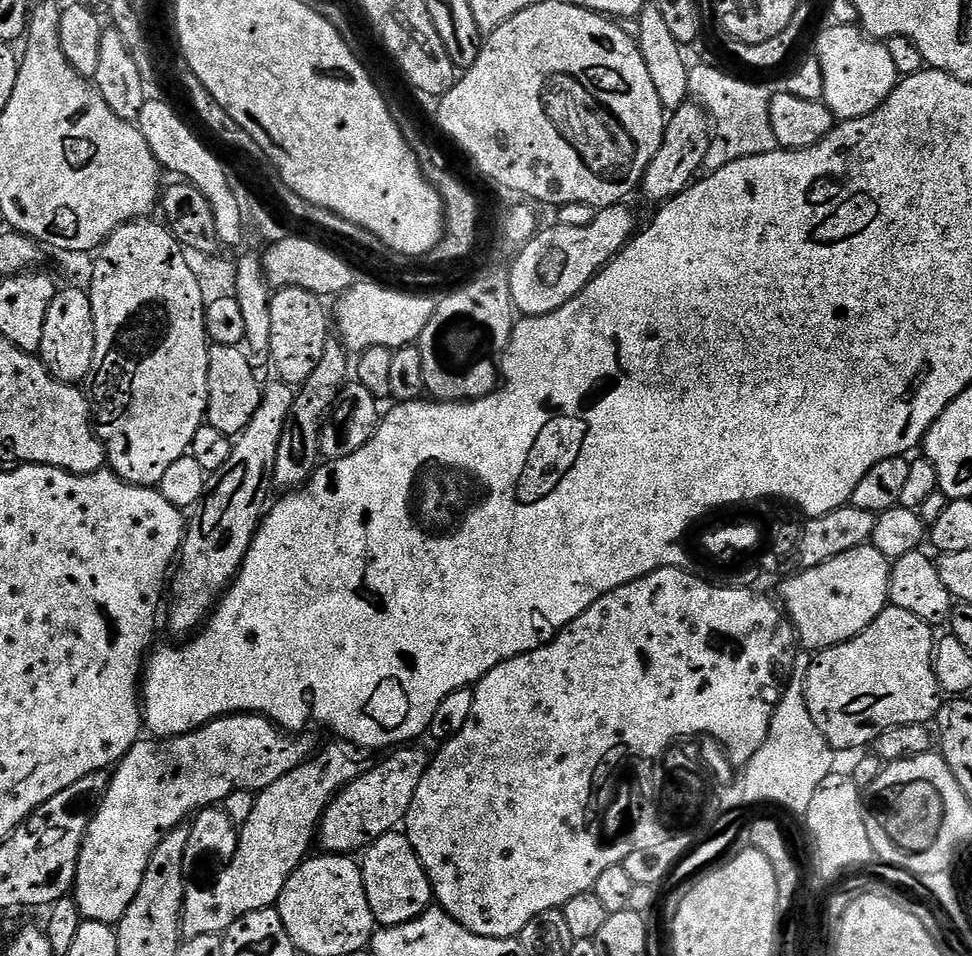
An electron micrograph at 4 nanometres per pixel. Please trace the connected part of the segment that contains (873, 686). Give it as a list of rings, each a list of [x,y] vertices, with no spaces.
[[[884,608],[862,634],[842,642],[838,646],[821,648],[803,673],[806,706],[810,710],[810,718],[814,718],[814,726],[822,730],[828,745],[833,750],[840,748],[864,748],[873,743],[882,730],[890,726],[903,724],[928,724],[937,719],[942,707],[942,693],[938,686],[938,678],[934,674],[932,655],[936,653],[933,625],[922,622],[918,614],[910,614],[910,610]]]

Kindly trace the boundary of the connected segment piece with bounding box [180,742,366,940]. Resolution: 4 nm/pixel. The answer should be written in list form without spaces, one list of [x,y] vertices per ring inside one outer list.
[[[347,742],[332,743],[336,744],[328,744],[325,748],[323,745],[319,751],[304,760],[302,766],[290,770],[290,774],[278,778],[274,786],[264,788],[258,793],[250,818],[246,818],[246,822],[239,825],[240,841],[234,858],[219,869],[220,877],[209,888],[185,887],[184,917],[180,919],[180,930],[187,939],[222,934],[231,924],[238,922],[238,918],[254,910],[275,905],[290,874],[294,874],[294,870],[309,855],[308,847],[317,839],[320,820],[330,802],[351,780],[358,779],[360,773],[365,771],[366,764],[360,761],[361,753],[353,745]]]

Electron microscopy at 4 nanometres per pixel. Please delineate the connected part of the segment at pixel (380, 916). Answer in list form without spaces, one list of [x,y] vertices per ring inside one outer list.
[[[403,831],[387,832],[382,838],[369,844],[363,856],[366,902],[370,902],[372,916],[380,928],[393,928],[405,924],[433,907],[432,883],[414,846],[410,846]]]

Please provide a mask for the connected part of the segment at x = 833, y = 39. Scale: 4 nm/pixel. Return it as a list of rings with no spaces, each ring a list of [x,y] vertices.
[[[829,23],[829,28],[820,32],[816,40],[814,58],[822,66],[822,86],[824,87],[824,105],[835,114],[837,121],[853,120],[870,114],[886,102],[888,95],[896,89],[898,74],[894,70],[894,61],[890,58],[887,43],[865,34],[856,24]]]

